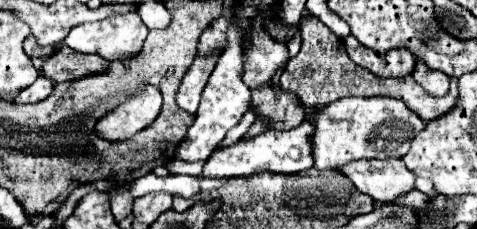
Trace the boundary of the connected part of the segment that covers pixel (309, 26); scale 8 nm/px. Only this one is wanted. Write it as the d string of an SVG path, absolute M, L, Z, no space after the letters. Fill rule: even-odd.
M316 16L300 22L302 30L302 48L296 54L296 58L288 60L282 76L280 76L280 88L284 92L294 94L304 108L314 108L314 106L326 106L338 98L346 96L386 96L386 98L398 98L402 100L412 112L418 112L422 120L434 120L436 116L446 114L458 98L458 78L451 77L450 92L442 98L426 94L420 84L412 76L406 78L378 78L372 72L352 64L348 54L344 52L344 42ZM318 70L318 72L316 72ZM320 70L332 70L332 74L322 74ZM332 76L332 78L324 78Z

